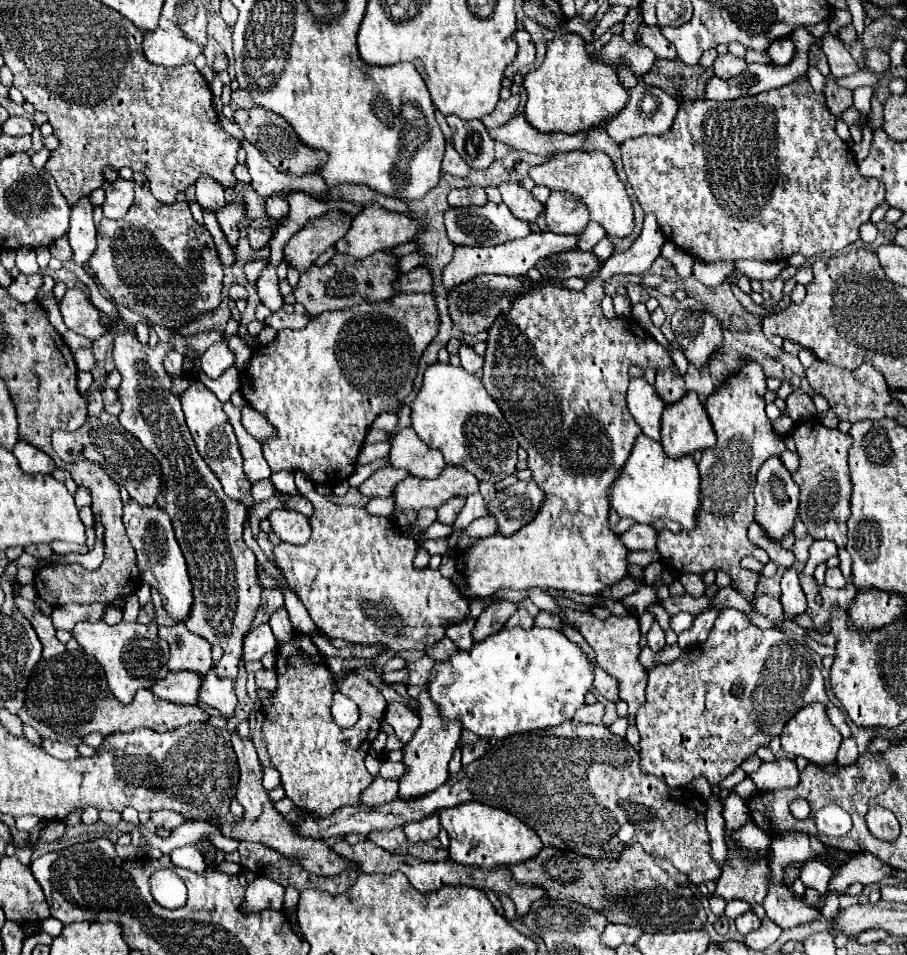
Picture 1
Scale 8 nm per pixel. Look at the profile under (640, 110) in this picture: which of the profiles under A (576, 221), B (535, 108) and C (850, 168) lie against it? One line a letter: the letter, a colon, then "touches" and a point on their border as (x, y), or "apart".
A: apart
B: touches (621, 109)
C: touches (655, 134)

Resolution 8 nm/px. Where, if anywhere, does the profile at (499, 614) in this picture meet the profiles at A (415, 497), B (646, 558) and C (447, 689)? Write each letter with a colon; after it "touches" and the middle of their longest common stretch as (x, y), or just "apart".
A: apart
B: apart
C: touches (488, 635)

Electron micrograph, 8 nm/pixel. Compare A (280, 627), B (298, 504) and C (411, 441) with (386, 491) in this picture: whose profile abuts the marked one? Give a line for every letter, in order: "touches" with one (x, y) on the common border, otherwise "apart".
A: apart
B: apart
C: touches (399, 468)

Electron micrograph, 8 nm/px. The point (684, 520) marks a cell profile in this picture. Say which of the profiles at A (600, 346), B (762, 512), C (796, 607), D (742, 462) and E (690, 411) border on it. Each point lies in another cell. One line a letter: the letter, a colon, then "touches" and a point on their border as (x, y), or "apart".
A: touches (621, 472)
B: apart
C: apart
D: touches (698, 510)
E: touches (668, 455)

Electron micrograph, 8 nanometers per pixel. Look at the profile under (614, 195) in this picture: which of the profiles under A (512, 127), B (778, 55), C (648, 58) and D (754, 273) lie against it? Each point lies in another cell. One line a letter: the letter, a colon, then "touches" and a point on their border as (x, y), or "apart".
A: touches (565, 151)
B: apart
C: apart
D: apart

